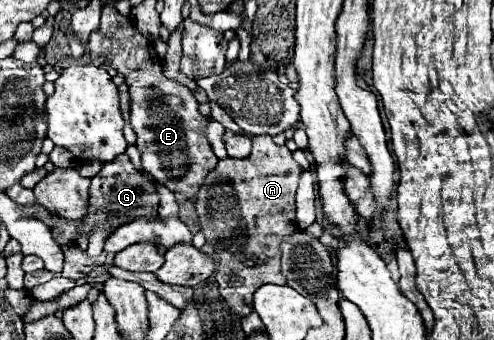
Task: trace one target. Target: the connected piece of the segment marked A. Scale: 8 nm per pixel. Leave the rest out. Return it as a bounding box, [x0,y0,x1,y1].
[195,136,303,318]

